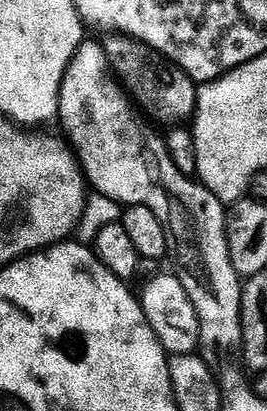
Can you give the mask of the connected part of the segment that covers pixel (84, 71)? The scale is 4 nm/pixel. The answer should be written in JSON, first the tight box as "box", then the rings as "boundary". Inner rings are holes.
{"box":[59,41,243,365],"boundary":[[[82,41],[77,55],[71,60],[63,76],[59,100],[59,123],[69,136],[68,145],[75,151],[88,185],[97,189],[98,195],[110,198],[122,207],[146,206],[169,232],[171,259],[177,267],[175,273],[179,284],[187,288],[191,304],[199,316],[199,336],[201,344],[199,357],[210,365],[219,365],[223,360],[221,346],[240,347],[243,340],[243,320],[241,319],[241,287],[243,279],[238,274],[229,255],[229,227],[227,225],[226,203],[219,201],[196,177],[175,168],[175,160],[165,147],[164,137],[156,134],[149,125],[150,119],[131,101],[115,77],[107,57],[106,49],[97,42]]]}

